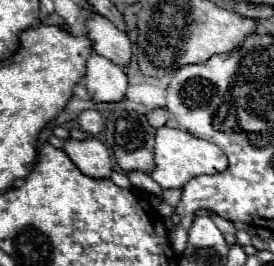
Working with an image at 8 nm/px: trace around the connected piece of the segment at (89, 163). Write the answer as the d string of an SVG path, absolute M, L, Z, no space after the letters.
M86 137L82 141L64 139L64 153L74 161L74 165L88 177L110 177L112 161L106 145L96 137Z

